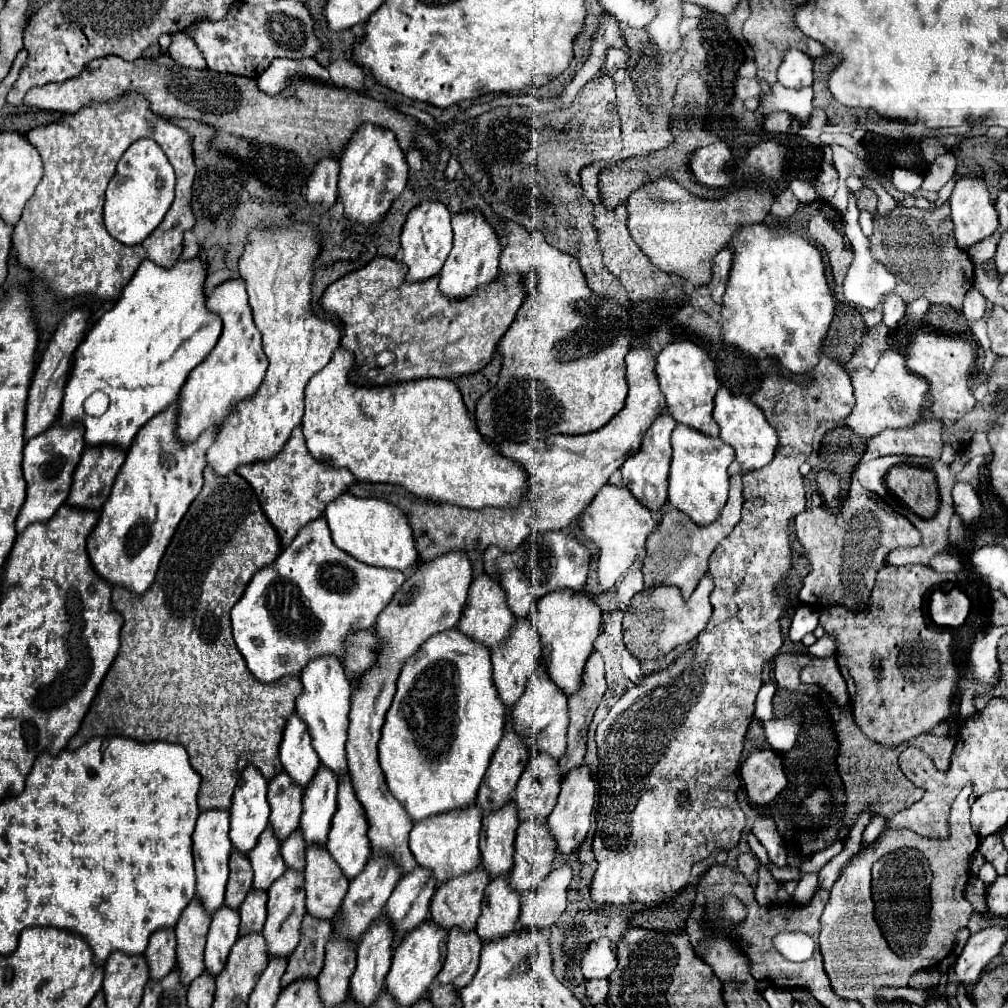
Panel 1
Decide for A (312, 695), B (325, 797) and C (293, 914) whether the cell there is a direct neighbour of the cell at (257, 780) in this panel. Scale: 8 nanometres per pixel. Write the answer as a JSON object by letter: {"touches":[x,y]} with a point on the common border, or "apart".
{"A":"apart","B":"apart","C":"apart"}

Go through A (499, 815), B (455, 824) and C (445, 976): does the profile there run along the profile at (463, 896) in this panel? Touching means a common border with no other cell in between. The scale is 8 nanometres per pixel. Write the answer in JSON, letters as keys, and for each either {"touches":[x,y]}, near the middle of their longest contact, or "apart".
{"A":{"touches":[486,871]},"B":{"touches":[459,875]},"C":{"touches":[461,928]}}

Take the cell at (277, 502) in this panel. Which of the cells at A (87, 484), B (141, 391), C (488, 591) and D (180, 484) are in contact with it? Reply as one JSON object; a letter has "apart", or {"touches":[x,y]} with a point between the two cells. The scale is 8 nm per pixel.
{"A":"apart","B":"apart","C":"apart","D":"apart"}

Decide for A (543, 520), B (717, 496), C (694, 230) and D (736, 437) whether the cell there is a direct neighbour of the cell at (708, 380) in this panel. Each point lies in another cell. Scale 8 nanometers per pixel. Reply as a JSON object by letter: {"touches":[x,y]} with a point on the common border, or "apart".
{"A":{"touches":[659,384]},"B":{"touches":[697,430]},"C":"apart","D":{"touches":[712,412]}}

